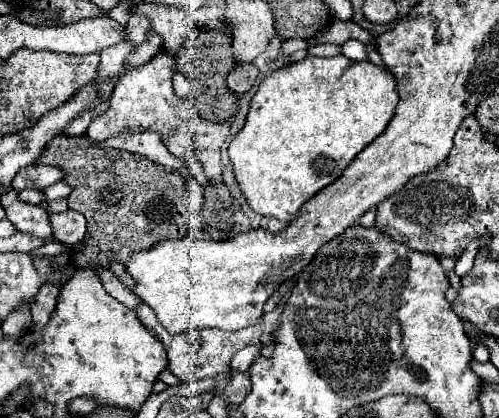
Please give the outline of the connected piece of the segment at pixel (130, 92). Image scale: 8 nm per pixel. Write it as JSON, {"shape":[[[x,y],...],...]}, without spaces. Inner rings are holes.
{"shape":[[[160,52],[160,54],[158,54],[158,56],[154,58],[154,60],[150,60],[150,62],[148,62],[148,66],[144,66],[144,68],[136,68],[136,70],[132,70],[132,72],[128,72],[126,76],[122,76],[122,78],[120,78],[120,80],[116,82],[116,90],[114,90],[114,94],[112,94],[112,100],[110,100],[110,108],[108,108],[108,112],[104,112],[104,116],[98,116],[96,120],[92,120],[92,124],[90,124],[90,128],[88,128],[88,132],[86,132],[86,136],[88,136],[88,138],[90,138],[92,142],[102,142],[102,140],[106,140],[106,138],[108,138],[108,136],[112,136],[112,134],[122,134],[122,132],[156,132],[156,134],[160,134],[160,136],[162,136],[162,140],[164,140],[164,144],[166,144],[166,148],[168,148],[168,150],[170,150],[170,152],[172,152],[174,156],[178,156],[178,158],[186,158],[186,156],[188,156],[190,152],[194,152],[194,154],[196,154],[196,160],[198,160],[198,162],[202,164],[202,170],[204,170],[204,174],[206,174],[206,178],[214,182],[214,180],[218,180],[218,178],[220,178],[220,174],[222,174],[222,162],[220,162],[220,146],[222,146],[222,142],[226,140],[226,136],[228,136],[228,128],[230,128],[230,126],[228,126],[228,124],[216,124],[216,122],[208,122],[208,120],[204,120],[204,118],[200,118],[200,115],[198,114],[198,112],[196,112],[196,107],[194,106],[194,98],[191,97],[192,92],[190,92],[190,96],[188,96],[186,100],[180,100],[180,98],[176,96],[176,92],[174,92],[174,88],[172,88],[172,74],[174,74],[174,66],[176,66],[176,60],[174,60],[174,58],[170,56],[170,54],[166,54],[166,52]]]}

